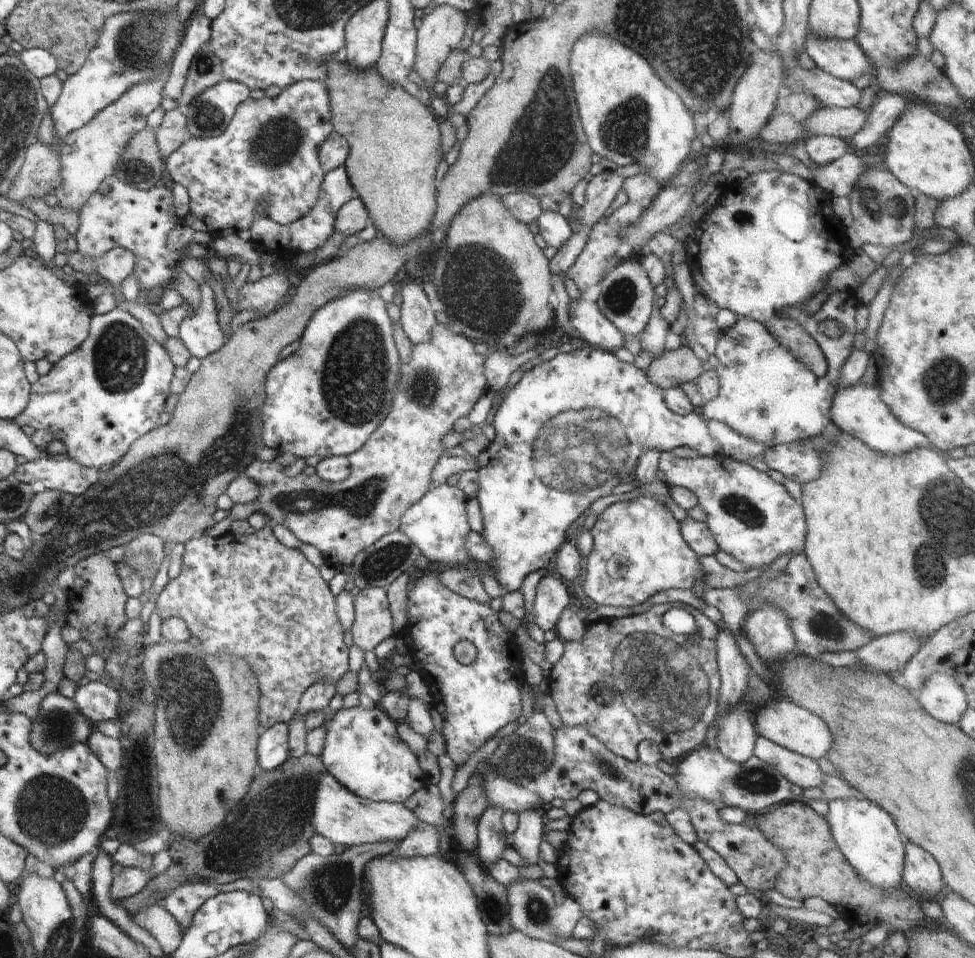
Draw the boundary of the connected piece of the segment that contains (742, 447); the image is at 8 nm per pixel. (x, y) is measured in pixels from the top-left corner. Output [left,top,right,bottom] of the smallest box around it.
[707,419,767,462]

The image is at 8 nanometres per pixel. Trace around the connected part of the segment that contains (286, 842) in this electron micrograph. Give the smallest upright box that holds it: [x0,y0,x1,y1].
[115,752,327,917]

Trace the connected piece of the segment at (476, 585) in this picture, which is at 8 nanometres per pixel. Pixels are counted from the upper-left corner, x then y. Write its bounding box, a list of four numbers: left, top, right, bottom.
[439,566,490,604]

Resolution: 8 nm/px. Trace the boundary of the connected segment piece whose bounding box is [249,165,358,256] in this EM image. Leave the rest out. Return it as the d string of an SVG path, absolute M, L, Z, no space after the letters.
M345 165L328 172L324 176L320 188L320 194L314 208L304 215L302 218L291 222L287 225L281 225L274 222L270 216L268 216L268 204L270 200L264 198L258 206L258 212L256 212L256 220L252 222L250 229L251 241L253 247L259 253L278 253L281 256L290 254L295 256L301 252L311 252L317 248L322 247L334 232L336 232L336 214L338 210L342 208L343 204L350 202L353 198L358 197L358 194L352 184L350 184L350 178L348 178Z

